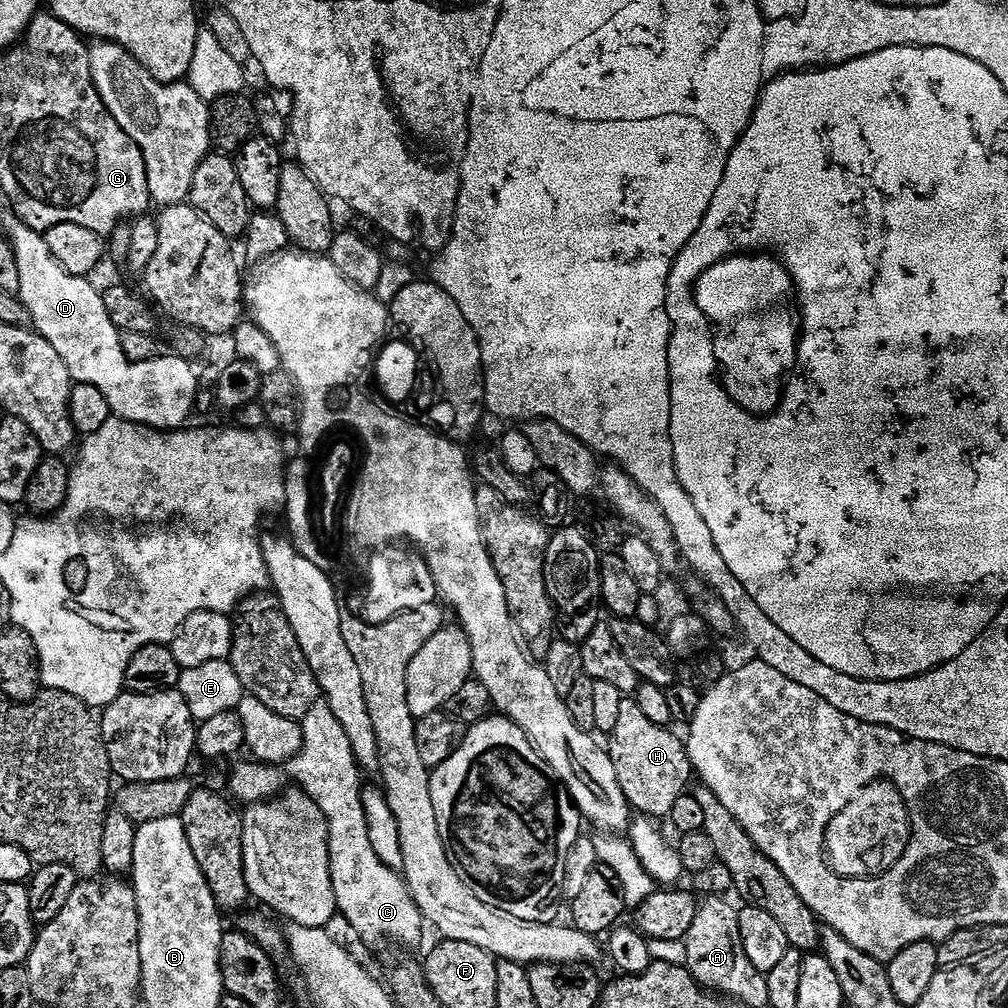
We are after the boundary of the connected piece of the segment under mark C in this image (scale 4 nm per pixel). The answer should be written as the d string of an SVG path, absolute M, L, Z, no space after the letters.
M321 698L314 706L310 706L310 714L304 716L302 727L304 729L302 750L293 760L288 761L286 772L291 779L292 776L296 779L293 781L309 796L316 799L318 806L328 819L328 829L332 835L328 839L328 844L332 847L332 881L336 891L337 909L350 919L362 936L362 940L369 946L384 944L387 940L400 944L396 946L418 943L424 936L424 928L426 929L424 915L420 913L420 907L414 902L412 892L408 889L408 883L405 882L403 875L391 869L390 866L384 865L370 846L366 812L362 804L365 785L360 784L362 765L350 746L350 738L346 738L346 730L342 730L342 722L338 722L338 718L334 716L334 710Z

